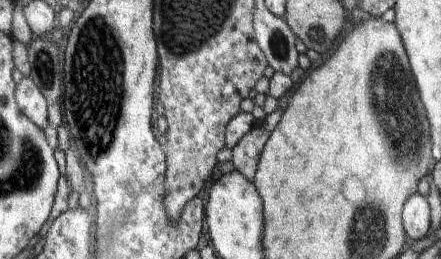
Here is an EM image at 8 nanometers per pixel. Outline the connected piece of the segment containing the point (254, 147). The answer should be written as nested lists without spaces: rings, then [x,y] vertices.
[[[257,122],[253,129],[232,148],[235,171],[244,175],[250,182],[255,179],[259,158],[269,135],[270,132],[264,128],[262,122]]]

